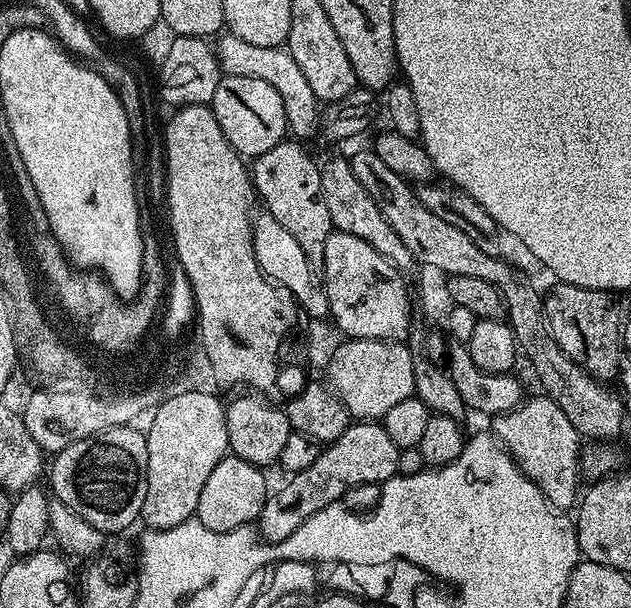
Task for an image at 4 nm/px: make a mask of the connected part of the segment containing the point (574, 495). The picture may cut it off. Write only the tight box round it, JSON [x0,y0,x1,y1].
[492,394,584,510]

